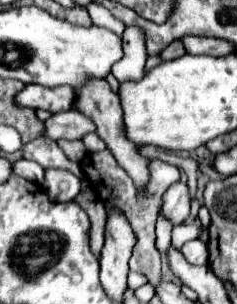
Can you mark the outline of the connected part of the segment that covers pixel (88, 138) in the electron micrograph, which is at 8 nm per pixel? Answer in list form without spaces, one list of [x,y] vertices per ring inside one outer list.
[[[95,132],[85,134],[81,140],[83,140],[83,144],[85,144],[85,148],[87,148],[89,152],[99,152],[99,150],[105,150],[105,148],[107,148],[105,142],[103,142]]]

